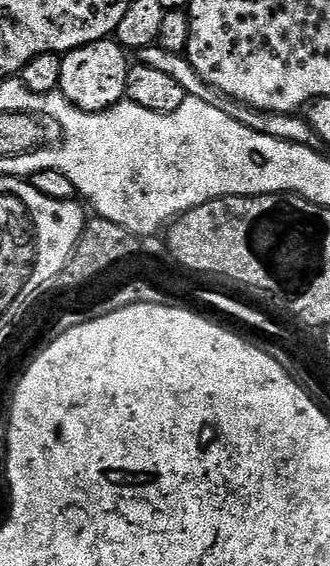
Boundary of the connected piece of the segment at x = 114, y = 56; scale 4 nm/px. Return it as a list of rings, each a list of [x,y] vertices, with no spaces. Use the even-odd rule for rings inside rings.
[[[114,39],[97,41],[91,45],[73,49],[71,53],[67,53],[62,57],[58,89],[63,93],[67,101],[70,101],[75,108],[85,113],[99,113],[105,109],[110,109],[126,96],[126,80],[130,74],[131,66],[131,62],[126,61],[126,57],[128,57],[127,50],[123,49]]]

